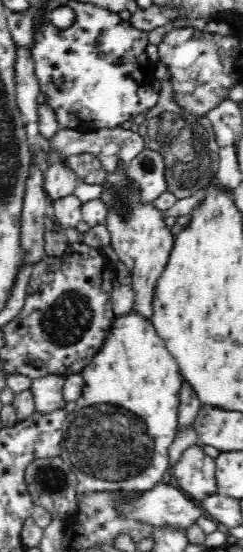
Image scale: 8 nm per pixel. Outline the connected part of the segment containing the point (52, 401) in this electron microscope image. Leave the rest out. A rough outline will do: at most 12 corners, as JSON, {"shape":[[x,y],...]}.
{"shape":[[57,373],[32,379],[35,409],[63,405],[65,379]]}

